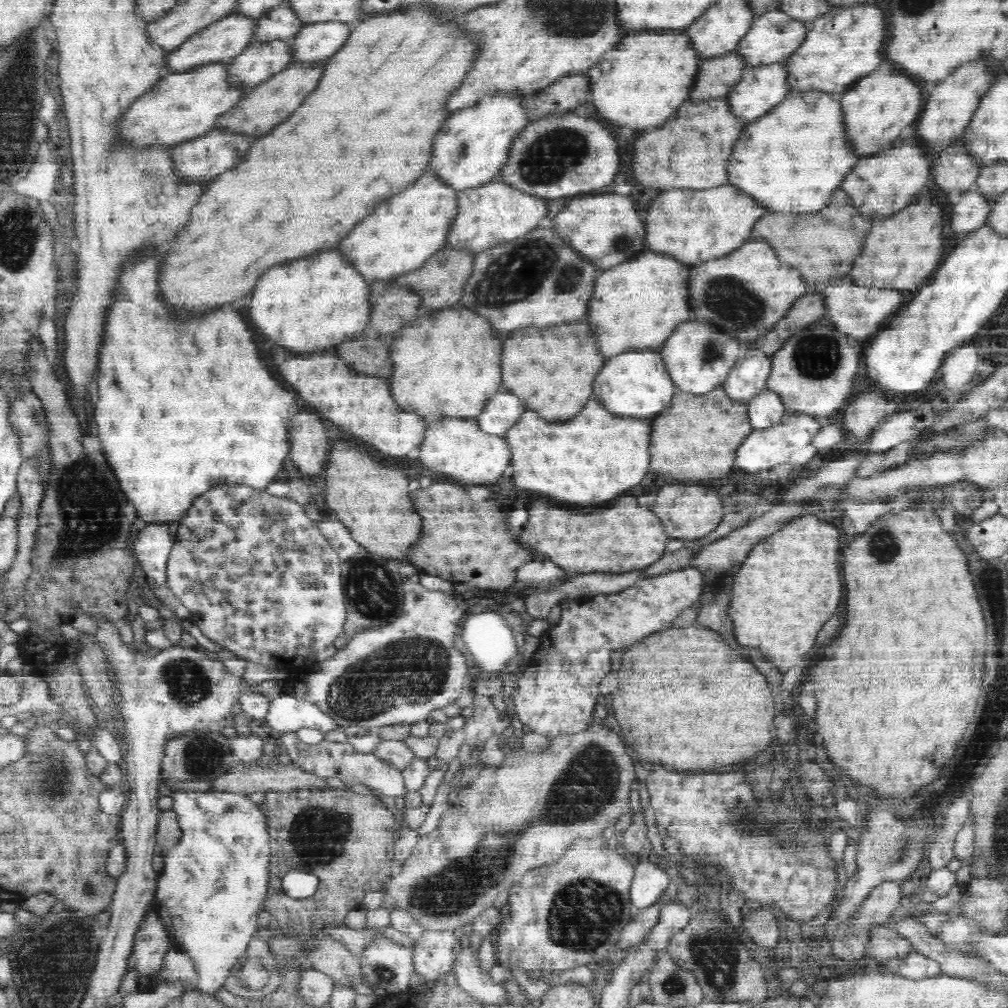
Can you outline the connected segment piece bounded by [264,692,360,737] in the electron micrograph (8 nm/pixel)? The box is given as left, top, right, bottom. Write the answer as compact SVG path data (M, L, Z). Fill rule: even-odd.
M285 692L271 701L264 719L266 724L284 733L290 733L290 730L296 730L300 726L319 728L324 732L342 730L347 737L360 732L358 727L340 724L338 720L330 716L328 712L324 712L314 701L293 696L289 692Z

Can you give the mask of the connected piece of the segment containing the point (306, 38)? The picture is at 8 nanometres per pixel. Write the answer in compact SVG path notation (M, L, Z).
M326 21L304 24L288 40L292 63L322 65L348 38L351 24Z

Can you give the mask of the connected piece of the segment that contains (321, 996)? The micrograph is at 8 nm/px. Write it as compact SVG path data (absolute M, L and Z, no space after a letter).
M310 969L300 974L299 989L310 1005L322 1007L330 1003L332 993L338 985L325 972Z

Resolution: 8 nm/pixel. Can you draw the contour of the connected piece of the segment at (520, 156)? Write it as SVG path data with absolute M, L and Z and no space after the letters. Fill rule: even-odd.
M564 113L548 115L545 119L527 123L510 142L506 162L500 166L496 181L508 185L524 194L536 198L562 198L570 194L598 190L602 186L611 186L618 170L617 138L604 128L600 122L583 114Z

